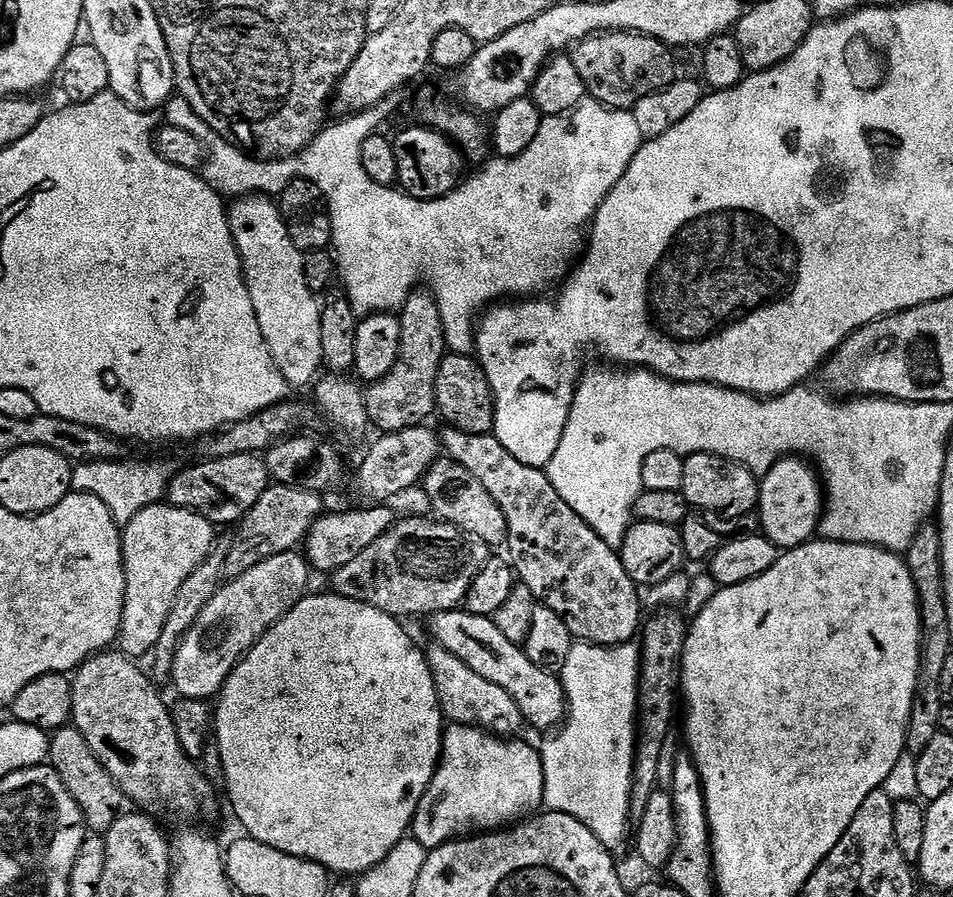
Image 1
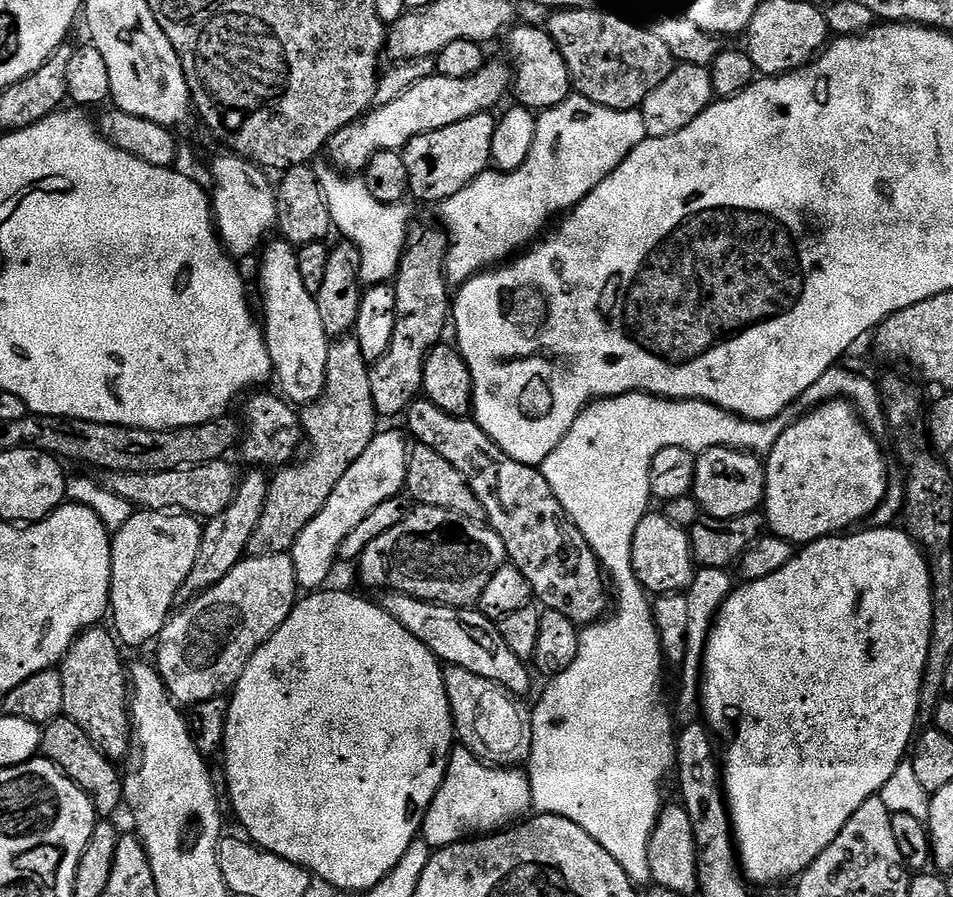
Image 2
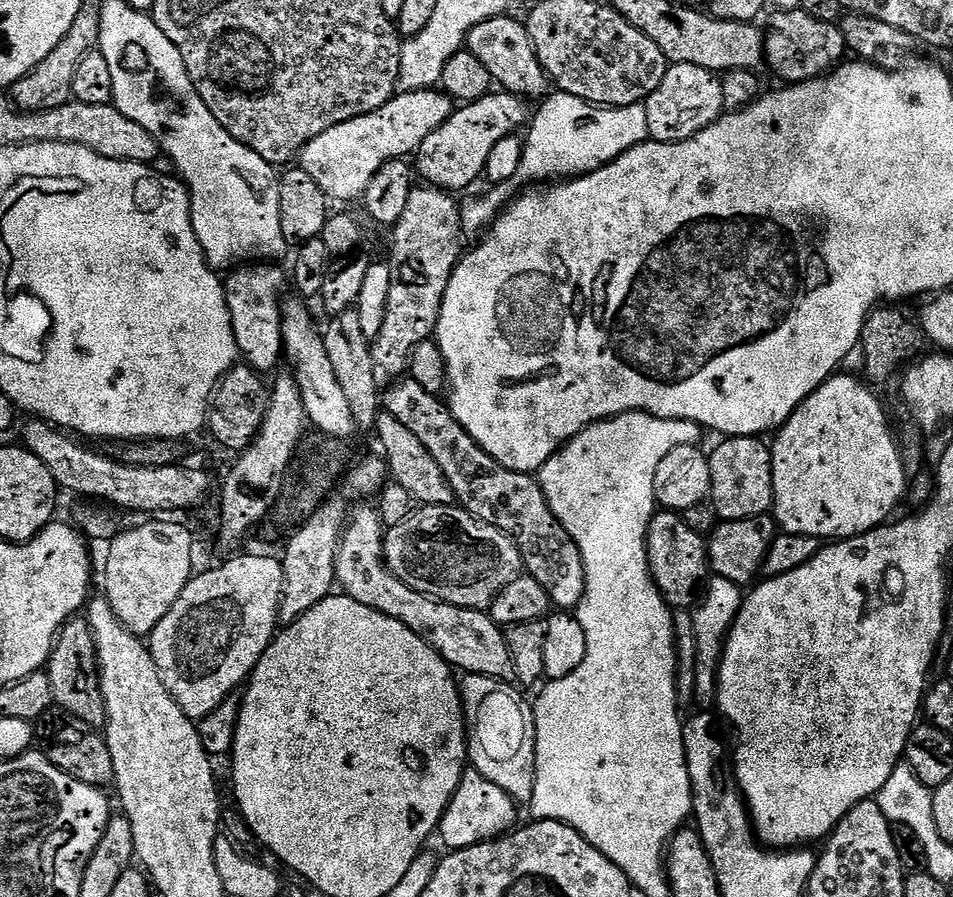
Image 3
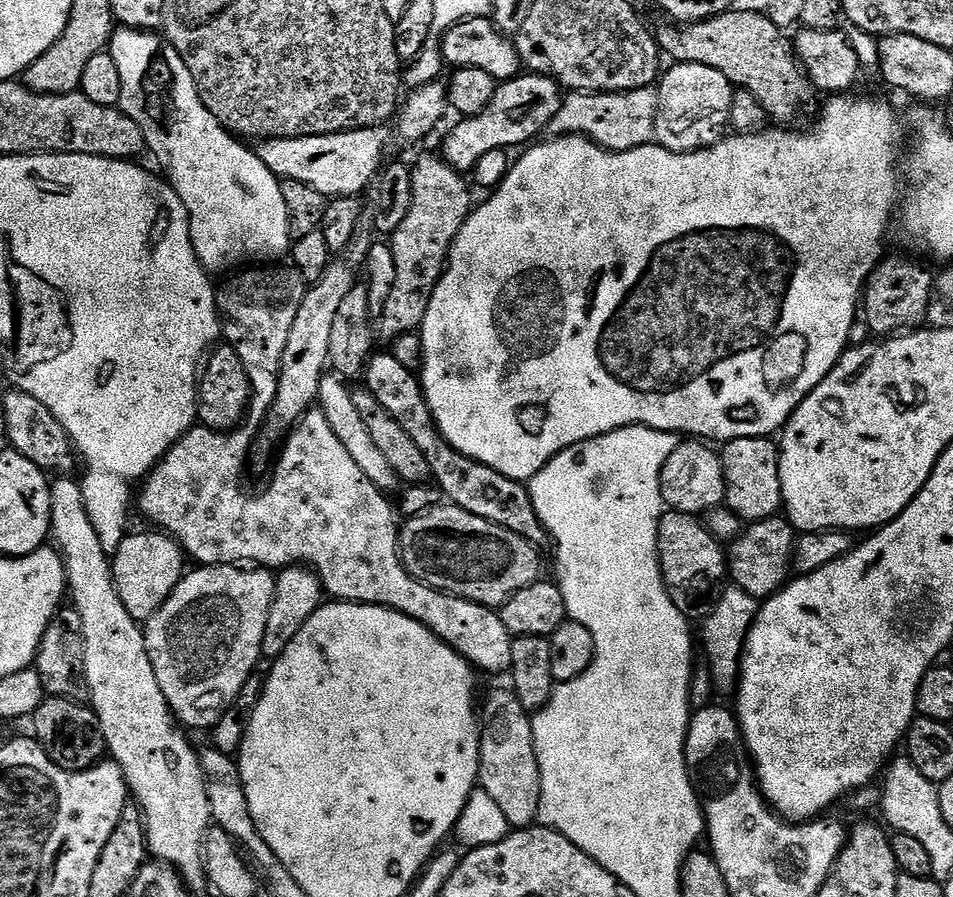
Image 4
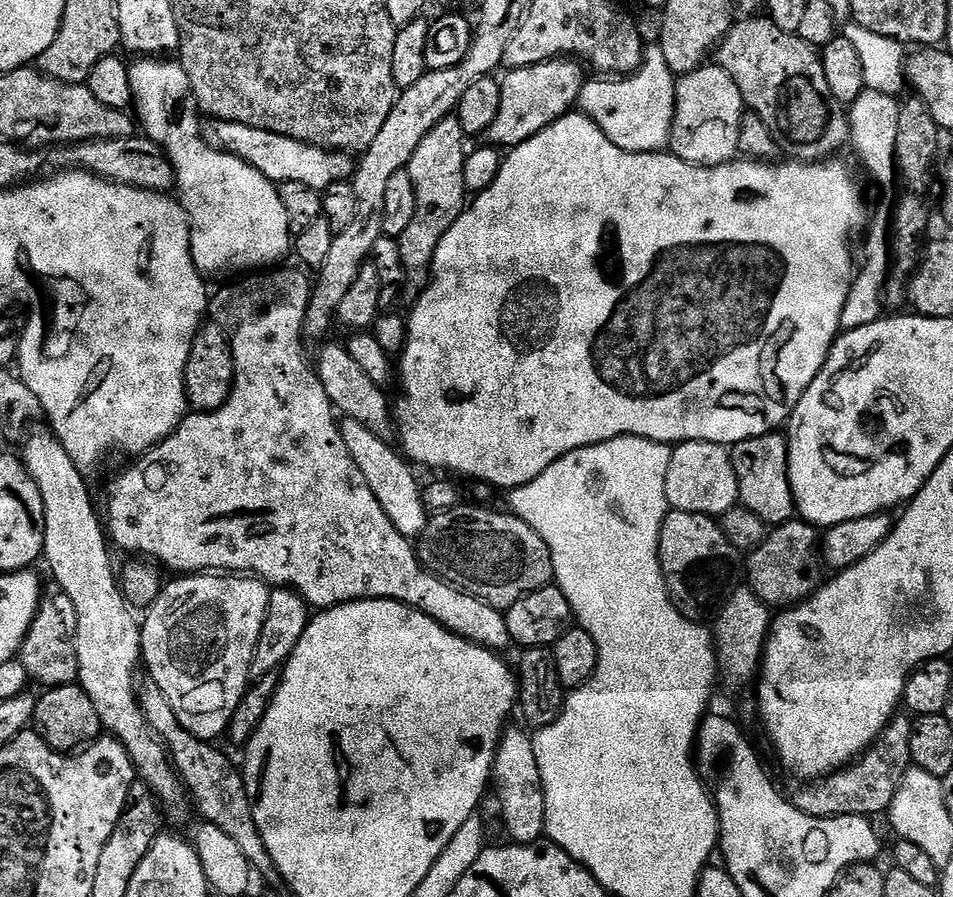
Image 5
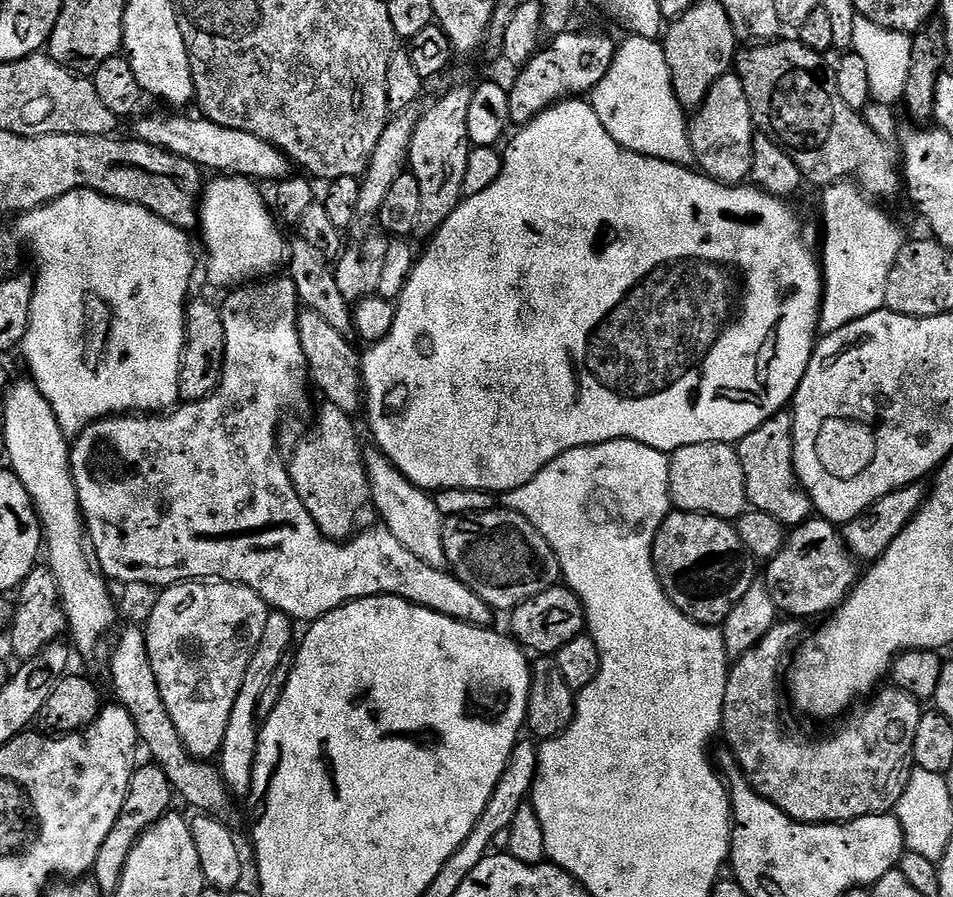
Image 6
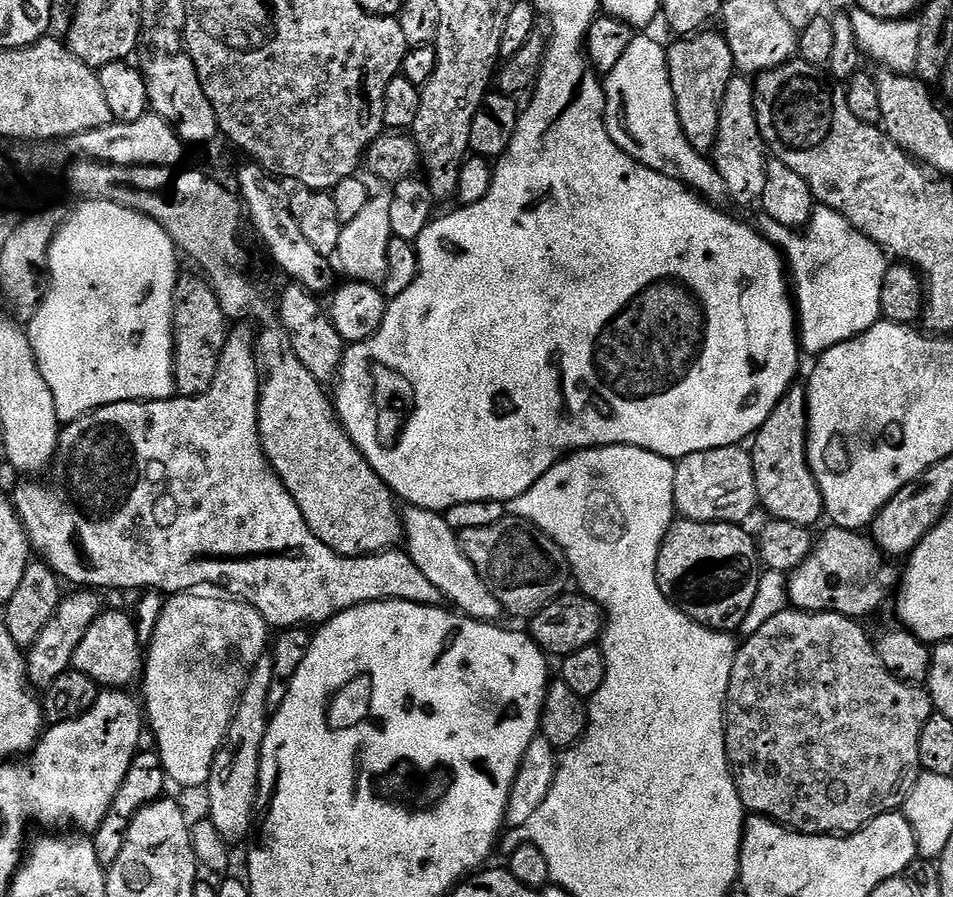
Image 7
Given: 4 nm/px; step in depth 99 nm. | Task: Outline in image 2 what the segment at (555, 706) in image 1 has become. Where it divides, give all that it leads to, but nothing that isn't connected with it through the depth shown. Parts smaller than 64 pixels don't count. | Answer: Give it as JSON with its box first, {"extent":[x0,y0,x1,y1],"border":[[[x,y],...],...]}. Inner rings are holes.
{"extent":[382,592,533,698],"border":[[[389,592],[383,598],[382,607],[386,614],[410,630],[410,634],[414,634],[414,638],[425,644],[445,665],[470,670],[470,674],[500,684],[517,698],[524,698],[531,690],[533,673],[529,665],[520,660],[518,654],[513,654],[510,646],[506,646],[497,621],[472,608],[448,608],[444,604],[431,604],[428,600],[419,600],[401,592]]]}

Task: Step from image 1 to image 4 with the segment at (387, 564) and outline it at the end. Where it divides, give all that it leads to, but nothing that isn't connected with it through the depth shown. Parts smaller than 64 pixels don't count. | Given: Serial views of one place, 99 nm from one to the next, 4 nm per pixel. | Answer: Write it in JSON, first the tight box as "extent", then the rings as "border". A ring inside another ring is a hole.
{"extent":[399,502,542,610],"border":[[[441,502],[421,516],[405,519],[399,542],[404,568],[418,582],[493,610],[542,576],[537,545],[451,502]]]}

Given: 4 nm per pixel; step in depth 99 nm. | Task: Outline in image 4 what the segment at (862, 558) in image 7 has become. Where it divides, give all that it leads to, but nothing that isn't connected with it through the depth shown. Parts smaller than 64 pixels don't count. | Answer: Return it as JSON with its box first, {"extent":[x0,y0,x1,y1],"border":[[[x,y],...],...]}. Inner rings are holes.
{"extent":[727,514,797,602],"border":[[[777,514],[749,523],[738,539],[727,545],[728,575],[731,583],[754,599],[763,602],[780,591],[790,579],[792,553],[796,551],[797,529],[783,515]]]}

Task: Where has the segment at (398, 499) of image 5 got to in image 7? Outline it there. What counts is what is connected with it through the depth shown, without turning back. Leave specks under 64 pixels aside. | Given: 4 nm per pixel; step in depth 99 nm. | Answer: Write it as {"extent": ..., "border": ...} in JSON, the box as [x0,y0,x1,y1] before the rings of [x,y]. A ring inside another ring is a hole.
{"extent":[402,506,502,621],"border":[[[408,506],[403,509],[402,519],[408,556],[414,562],[414,566],[418,566],[418,570],[422,570],[422,574],[426,574],[426,578],[430,578],[434,586],[438,586],[441,597],[445,601],[449,600],[447,603],[453,609],[474,620],[499,621],[502,609],[498,598],[494,598],[486,582],[482,582],[478,570],[474,570],[470,558],[466,558],[458,533],[445,522],[443,515],[425,508]]]}

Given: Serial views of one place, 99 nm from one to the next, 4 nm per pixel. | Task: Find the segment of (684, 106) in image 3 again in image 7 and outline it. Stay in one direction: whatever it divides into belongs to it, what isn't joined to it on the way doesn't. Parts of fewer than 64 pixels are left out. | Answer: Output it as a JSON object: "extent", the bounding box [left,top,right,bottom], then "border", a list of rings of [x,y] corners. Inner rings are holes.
{"extent":[714,75,769,204],"border":[[[733,75],[722,102],[718,118],[718,138],[714,149],[714,163],[722,182],[726,182],[729,197],[733,201],[741,200],[748,204],[759,201],[762,190],[766,190],[766,166],[769,157],[766,155],[764,139],[758,130],[756,117],[756,94],[754,84],[747,75]]]}

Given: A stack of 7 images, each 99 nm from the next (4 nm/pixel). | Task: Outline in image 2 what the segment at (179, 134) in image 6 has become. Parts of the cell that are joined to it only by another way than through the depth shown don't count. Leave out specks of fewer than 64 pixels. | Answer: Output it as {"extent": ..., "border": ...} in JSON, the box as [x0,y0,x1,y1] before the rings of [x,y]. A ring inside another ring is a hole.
{"extent":[326,63,512,174],"border":[[[485,63],[484,68],[470,78],[446,78],[435,74],[427,76],[422,78],[422,82],[410,86],[406,94],[394,98],[394,102],[379,105],[356,123],[336,133],[326,145],[327,155],[332,155],[331,163],[337,169],[348,174],[363,173],[374,154],[400,152],[406,142],[418,134],[430,134],[430,130],[454,126],[466,118],[474,118],[474,114],[492,112],[495,104],[504,95],[509,95],[511,86],[512,69],[507,63]]]}

